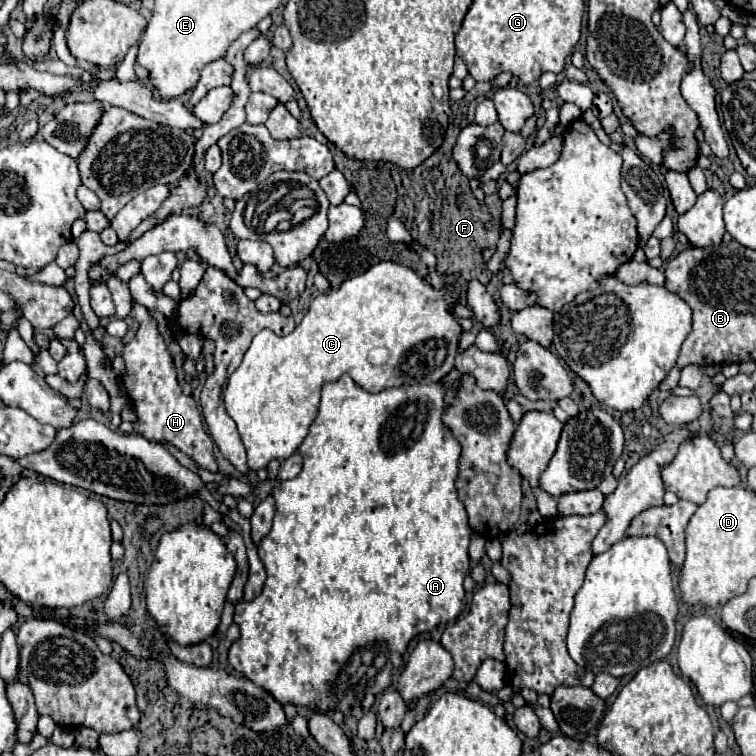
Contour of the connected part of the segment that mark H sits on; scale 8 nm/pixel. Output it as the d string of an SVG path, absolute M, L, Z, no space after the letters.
M132 301L130 317L140 327L138 327L136 337L132 339L132 343L128 343L124 347L122 355L124 355L124 361L126 361L126 373L120 379L122 379L122 385L126 389L126 395L132 401L132 411L138 417L132 423L134 431L138 435L142 435L144 439L148 439L148 441L170 443L172 447L180 449L190 459L194 459L200 469L216 473L218 463L216 463L216 457L214 457L214 441L204 431L202 415L198 411L198 405L196 405L194 397L182 393L182 387L178 383L174 357L172 357L168 345L164 343L164 337L158 331L156 319L152 317L152 313L144 305L140 305L136 301Z

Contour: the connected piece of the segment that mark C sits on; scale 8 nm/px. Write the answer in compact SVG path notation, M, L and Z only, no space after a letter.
M382 261L368 271L346 279L336 291L320 293L290 335L278 337L270 329L260 331L224 389L224 405L238 425L240 439L248 453L248 467L258 471L272 459L284 461L296 453L318 415L322 387L338 381L344 373L350 373L350 377L370 393L400 385L440 381L450 369L454 369L454 357L460 345L462 327L454 313L458 303L460 293L452 283L444 283L436 289L410 267Z

